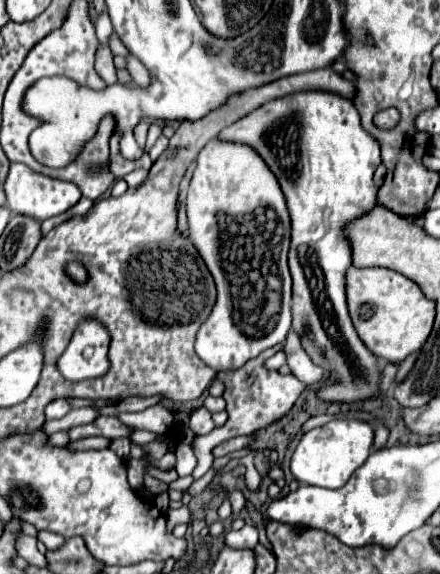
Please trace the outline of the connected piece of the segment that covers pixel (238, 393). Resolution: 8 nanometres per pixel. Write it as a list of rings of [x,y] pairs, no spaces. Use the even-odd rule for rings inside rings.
[[[283,344],[279,346],[273,346],[269,350],[265,350],[263,354],[259,354],[259,358],[253,358],[251,362],[247,362],[243,368],[239,370],[233,370],[233,372],[219,372],[219,380],[225,384],[225,392],[223,392],[223,398],[227,402],[227,412],[229,412],[229,420],[225,422],[225,426],[221,428],[215,428],[213,432],[205,434],[205,436],[197,436],[195,442],[193,442],[193,450],[195,450],[195,456],[199,460],[197,468],[193,470],[193,478],[199,480],[213,464],[213,458],[209,458],[209,452],[211,448],[215,448],[217,444],[229,440],[229,438],[235,438],[235,436],[247,436],[247,434],[253,434],[255,430],[261,430],[265,426],[269,426],[271,422],[279,420],[281,416],[285,416],[291,406],[295,404],[295,400],[305,392],[309,390],[307,384],[299,382],[295,376],[283,376],[279,374],[277,370],[267,370],[265,368],[265,360],[271,358],[275,352],[279,352],[283,348]]]

